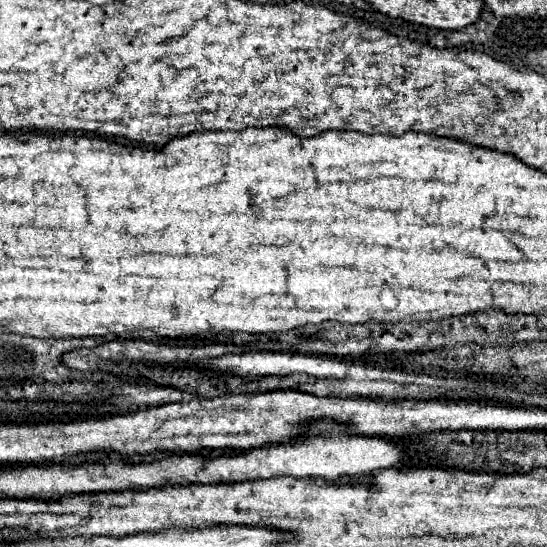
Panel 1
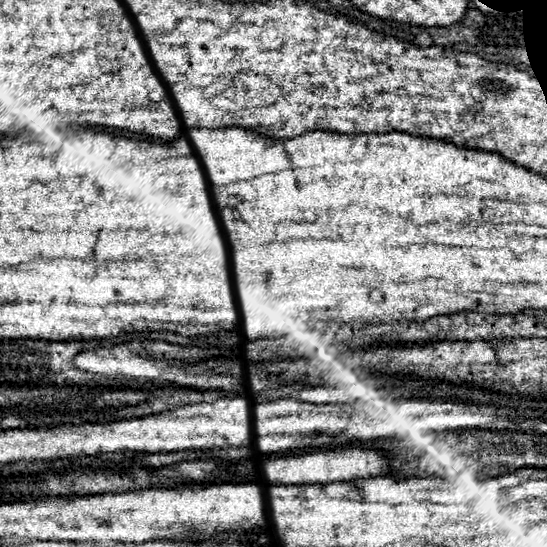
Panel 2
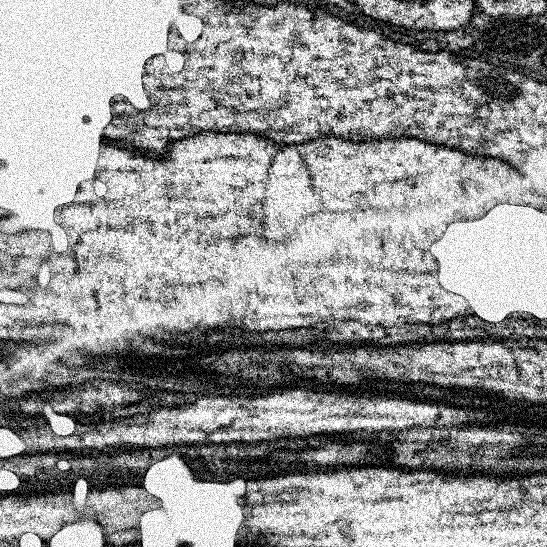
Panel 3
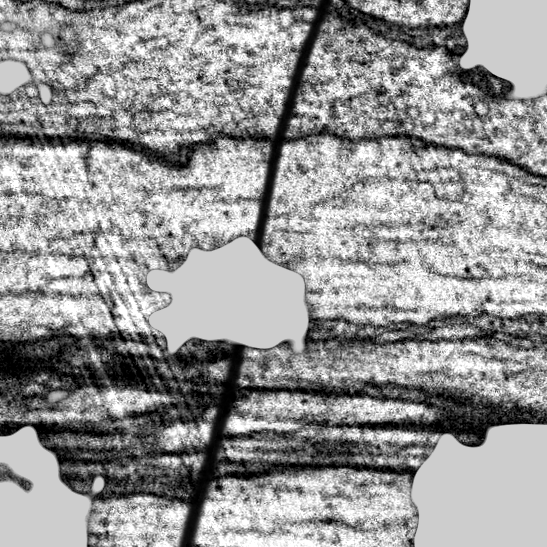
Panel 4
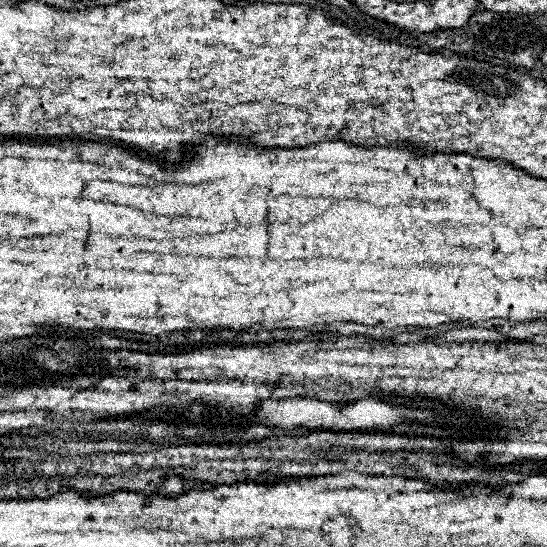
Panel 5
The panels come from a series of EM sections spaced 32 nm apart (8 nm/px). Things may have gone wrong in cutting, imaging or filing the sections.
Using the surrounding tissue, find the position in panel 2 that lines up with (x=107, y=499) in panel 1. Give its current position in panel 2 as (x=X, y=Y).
(x=126, y=500)

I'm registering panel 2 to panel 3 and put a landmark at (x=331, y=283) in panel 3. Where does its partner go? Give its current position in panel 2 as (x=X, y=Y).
(x=311, y=283)

